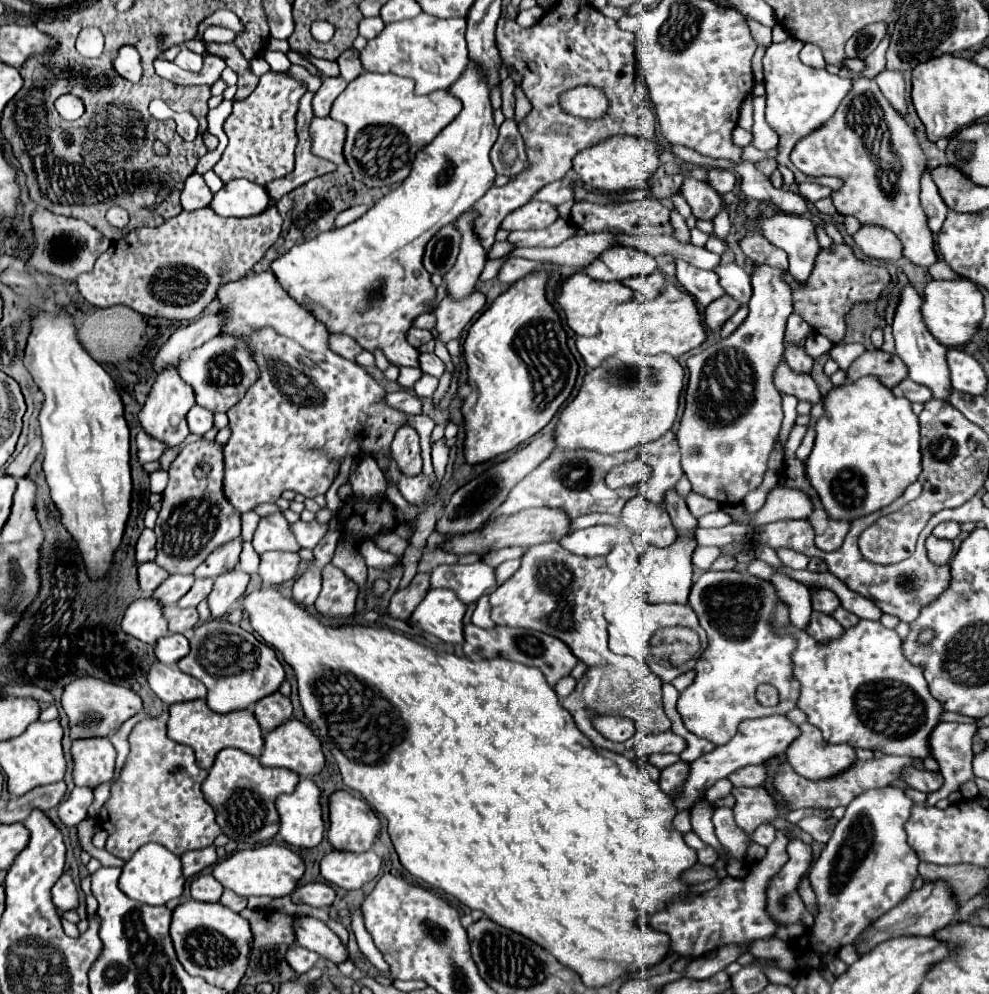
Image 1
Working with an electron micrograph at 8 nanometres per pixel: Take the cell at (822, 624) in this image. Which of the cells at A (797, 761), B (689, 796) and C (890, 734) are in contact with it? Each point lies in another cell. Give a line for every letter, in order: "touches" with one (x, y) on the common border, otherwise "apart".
A: apart
B: apart
C: touches (827, 642)

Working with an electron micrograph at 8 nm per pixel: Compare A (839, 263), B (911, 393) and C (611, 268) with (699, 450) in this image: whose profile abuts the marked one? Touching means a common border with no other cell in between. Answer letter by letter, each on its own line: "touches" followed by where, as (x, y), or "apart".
A: touches (790, 290)
B: apart
C: apart

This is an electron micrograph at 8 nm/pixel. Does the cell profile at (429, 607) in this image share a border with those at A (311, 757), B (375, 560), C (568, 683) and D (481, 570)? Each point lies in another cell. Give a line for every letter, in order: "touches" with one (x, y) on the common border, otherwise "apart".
A: apart
B: apart
C: apart
D: touches (454, 594)

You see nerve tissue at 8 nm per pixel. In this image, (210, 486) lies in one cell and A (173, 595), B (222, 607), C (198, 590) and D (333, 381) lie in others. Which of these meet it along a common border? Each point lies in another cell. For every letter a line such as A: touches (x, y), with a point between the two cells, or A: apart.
A: touches (184, 573)
B: touches (225, 572)
C: touches (204, 577)
D: touches (223, 484)

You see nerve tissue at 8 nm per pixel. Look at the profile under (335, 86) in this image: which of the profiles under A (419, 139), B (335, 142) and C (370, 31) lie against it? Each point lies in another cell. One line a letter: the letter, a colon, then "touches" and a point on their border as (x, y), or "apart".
A: touches (336, 98)
B: touches (320, 117)
C: apart

